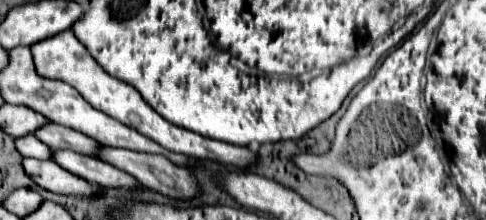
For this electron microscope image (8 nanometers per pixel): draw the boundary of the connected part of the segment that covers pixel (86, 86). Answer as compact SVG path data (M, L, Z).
M65 30L57 36L51 36L43 42L37 42L35 46L31 46L33 50L33 60L37 66L37 72L45 78L53 78L53 80L63 80L67 84L71 84L91 106L95 106L97 110L109 114L115 120L121 120L125 126L135 128L137 132L149 136L151 140L155 140L157 144L161 144L163 148L171 150L171 152L181 152L193 158L201 158L201 160L211 160L223 166L235 166L235 168L251 168L253 164L257 164L257 152L251 148L243 148L243 146L233 146L221 140L211 140L205 138L201 134L195 134L191 130L179 128L171 122L167 122L165 118L161 118L145 100L143 96L129 84L125 84L123 80L117 80L113 76L109 76L97 62L95 58L85 52L85 46L75 38L75 34L71 30Z

